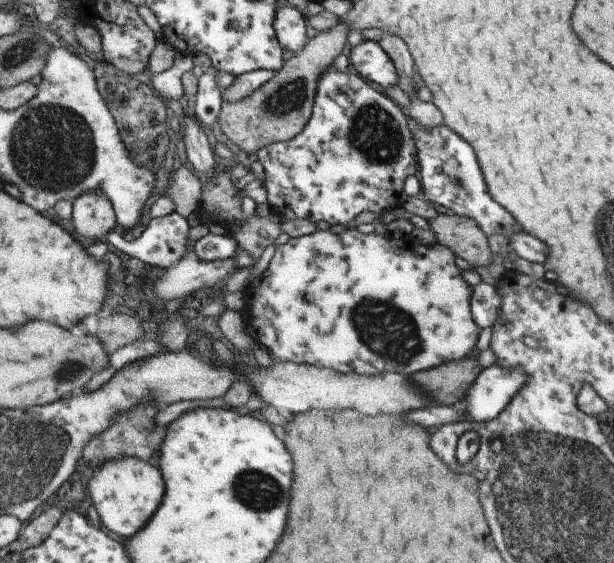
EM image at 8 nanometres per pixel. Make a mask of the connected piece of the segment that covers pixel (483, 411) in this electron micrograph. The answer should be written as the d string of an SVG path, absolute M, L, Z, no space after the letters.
M489 366L479 376L464 401L468 420L485 422L503 412L528 379L521 368Z

